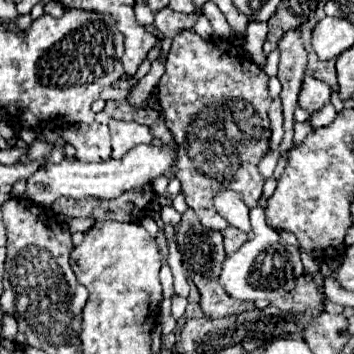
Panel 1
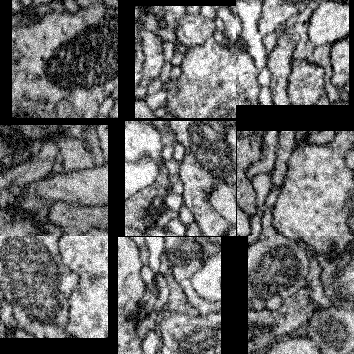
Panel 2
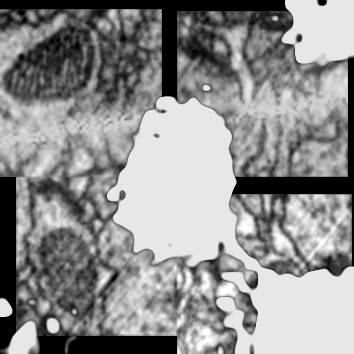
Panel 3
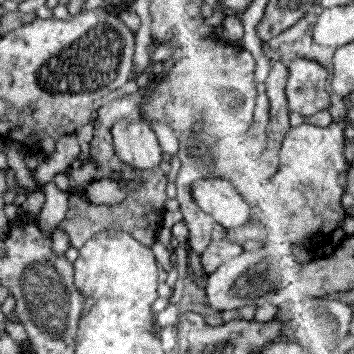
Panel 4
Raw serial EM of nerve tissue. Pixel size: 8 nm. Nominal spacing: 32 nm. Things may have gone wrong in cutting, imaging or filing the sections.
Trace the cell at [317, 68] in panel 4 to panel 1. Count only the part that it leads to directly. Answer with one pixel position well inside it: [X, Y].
[315, 94]

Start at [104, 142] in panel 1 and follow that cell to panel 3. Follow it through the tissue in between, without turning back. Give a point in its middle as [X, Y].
[81, 162]

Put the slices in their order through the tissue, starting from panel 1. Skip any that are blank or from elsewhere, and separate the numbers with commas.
1, 2, 3, 4

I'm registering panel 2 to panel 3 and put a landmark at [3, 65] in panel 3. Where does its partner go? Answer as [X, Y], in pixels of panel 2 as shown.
[42, 54]

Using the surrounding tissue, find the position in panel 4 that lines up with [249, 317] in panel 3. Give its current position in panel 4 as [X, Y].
[243, 309]

